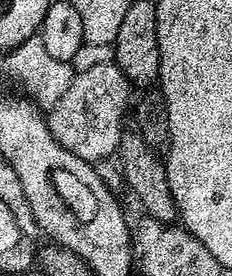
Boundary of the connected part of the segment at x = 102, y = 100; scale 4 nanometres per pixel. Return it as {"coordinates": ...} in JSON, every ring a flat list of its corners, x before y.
{"coordinates":[[115,62,109,64,93,64,74,75,71,86,55,102,47,112,47,123,55,142,71,154,90,162,105,160,114,155,119,146,119,138,125,124,125,111,130,111,129,79,121,73,121,68]]}

